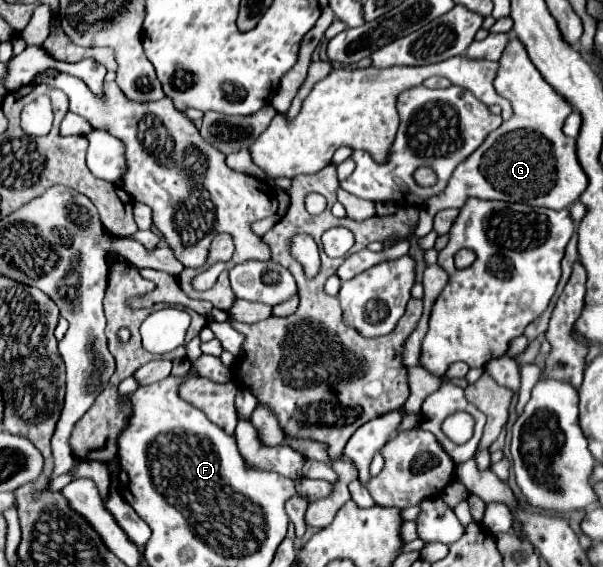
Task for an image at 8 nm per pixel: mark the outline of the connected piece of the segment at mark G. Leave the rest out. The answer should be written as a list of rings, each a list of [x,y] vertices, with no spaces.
[[[511,35],[499,59],[493,85],[497,93],[511,103],[511,119],[489,133],[489,137],[469,157],[469,161],[463,161],[455,169],[443,193],[423,203],[415,237],[423,237],[433,229],[433,217],[439,211],[449,207],[459,209],[467,197],[529,203],[533,207],[559,211],[573,205],[587,187],[587,175],[577,161],[575,141],[561,133],[561,125],[573,109],[569,103],[561,101],[557,93],[553,93],[553,87],[541,77],[537,67],[531,63],[525,45],[515,35]]]

